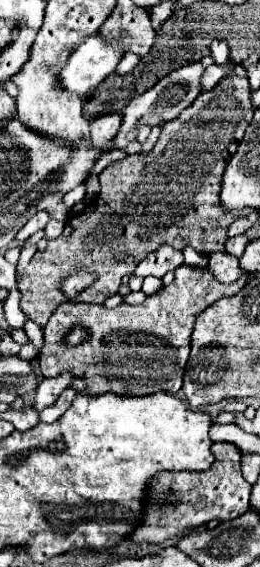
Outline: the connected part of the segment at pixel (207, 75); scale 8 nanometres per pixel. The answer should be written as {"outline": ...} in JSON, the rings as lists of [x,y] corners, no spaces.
{"outline":[[[210,65],[204,69],[204,75],[202,75],[202,93],[204,91],[210,91],[212,87],[218,85],[218,81],[226,75],[226,67],[218,67],[218,65]]]}

